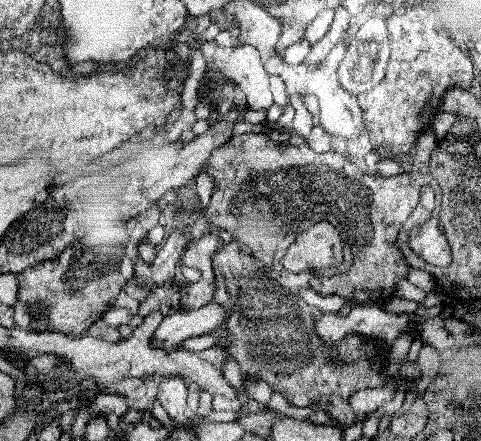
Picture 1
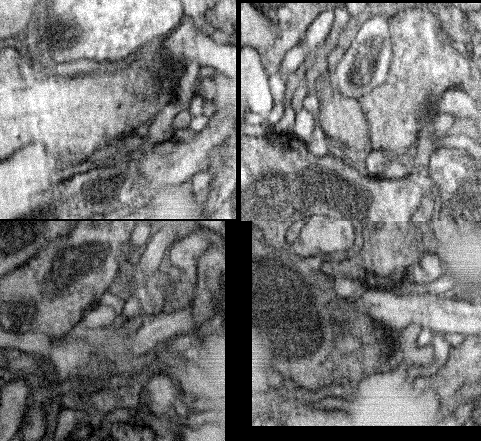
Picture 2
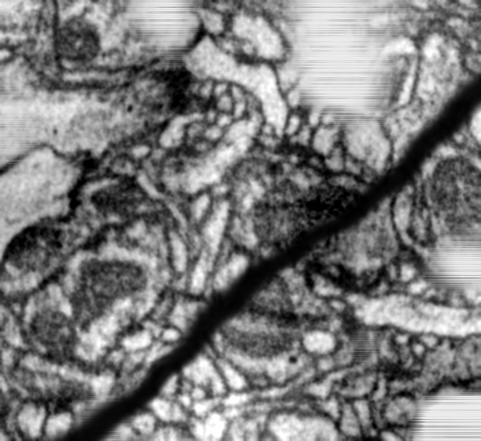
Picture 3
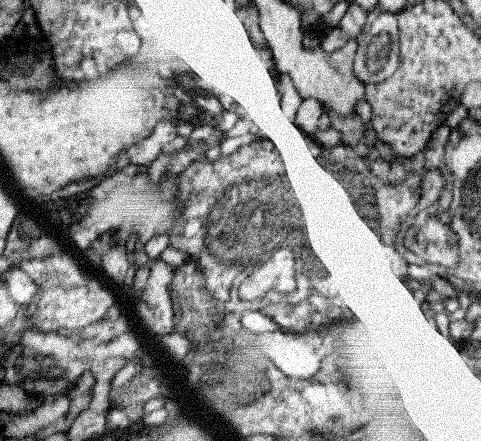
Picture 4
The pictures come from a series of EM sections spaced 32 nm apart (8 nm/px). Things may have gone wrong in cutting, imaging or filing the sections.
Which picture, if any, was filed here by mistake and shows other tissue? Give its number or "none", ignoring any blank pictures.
none

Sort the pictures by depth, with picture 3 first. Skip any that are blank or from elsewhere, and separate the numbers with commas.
3, 2, 1, 4

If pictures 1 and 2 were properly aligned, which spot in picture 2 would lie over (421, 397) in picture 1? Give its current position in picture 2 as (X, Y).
(432, 381)

